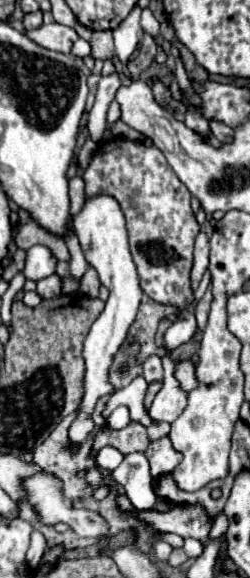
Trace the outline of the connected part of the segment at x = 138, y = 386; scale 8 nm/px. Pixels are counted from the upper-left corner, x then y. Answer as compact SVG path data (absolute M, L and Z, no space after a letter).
M137 377L135 381L131 381L131 385L127 385L121 391L115 391L105 405L103 417L105 420L111 412L119 405L127 405L131 409L131 417L135 417L135 421L139 423L153 423L153 419L149 417L149 413L143 407L143 397L147 391L147 381L143 377Z

